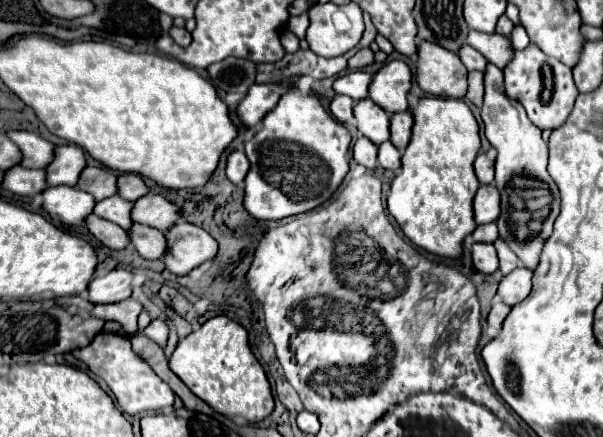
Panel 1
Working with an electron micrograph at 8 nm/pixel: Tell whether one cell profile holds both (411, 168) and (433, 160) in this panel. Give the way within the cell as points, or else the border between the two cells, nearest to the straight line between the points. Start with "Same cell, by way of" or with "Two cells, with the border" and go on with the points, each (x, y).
Same cell, by way of (411, 166)

